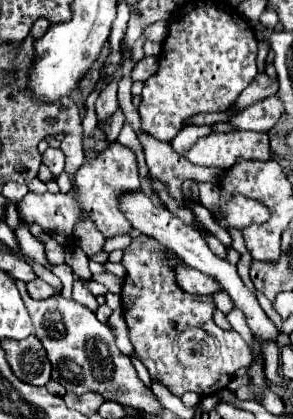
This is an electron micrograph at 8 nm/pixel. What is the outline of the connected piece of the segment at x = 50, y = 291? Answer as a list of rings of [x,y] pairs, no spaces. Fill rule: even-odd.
[[[36,278],[36,280],[28,282],[28,284],[26,284],[26,288],[28,288],[28,294],[30,294],[32,298],[36,298],[36,300],[40,300],[40,298],[50,298],[50,296],[54,296],[54,294],[58,294],[58,292],[60,292],[60,290],[52,288],[50,284],[46,284],[46,282],[44,282],[44,280],[40,280],[40,278]]]

